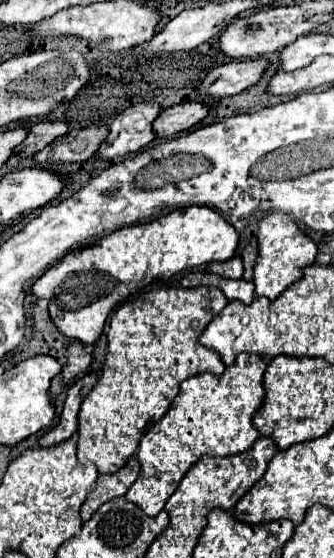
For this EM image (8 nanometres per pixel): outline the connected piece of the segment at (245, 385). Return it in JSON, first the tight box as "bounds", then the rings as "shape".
{"bounds":[125,354,267,516],"shape":[[[239,354],[235,358],[235,362],[231,366],[227,366],[221,376],[213,376],[213,374],[203,372],[203,374],[191,376],[185,382],[181,382],[179,394],[171,402],[167,414],[159,422],[155,422],[143,434],[143,438],[139,442],[137,458],[141,462],[141,472],[139,472],[139,478],[127,490],[125,498],[135,502],[137,506],[141,506],[141,510],[149,516],[159,514],[163,510],[167,498],[177,490],[185,472],[201,456],[205,456],[205,454],[209,454],[209,456],[233,456],[233,454],[241,454],[247,448],[251,448],[253,442],[259,436],[257,428],[253,426],[253,416],[257,414],[257,410],[263,406],[263,400],[265,400],[265,390],[263,390],[265,368],[267,368],[267,364],[263,362],[263,356],[259,356],[259,354]]]}

